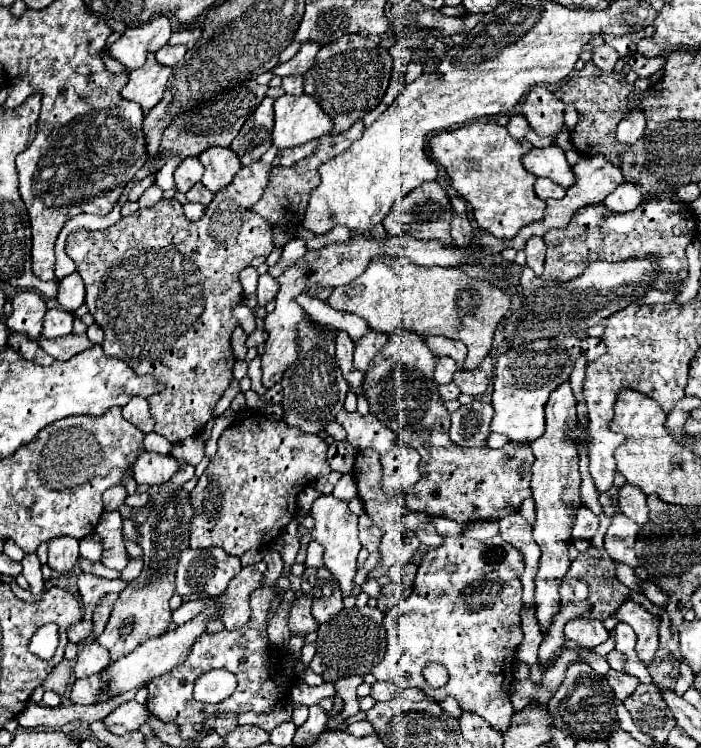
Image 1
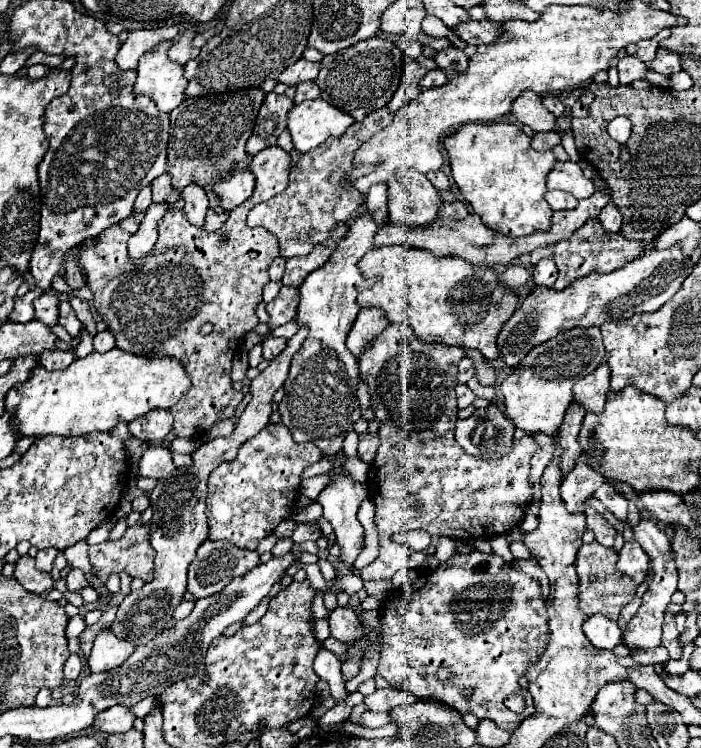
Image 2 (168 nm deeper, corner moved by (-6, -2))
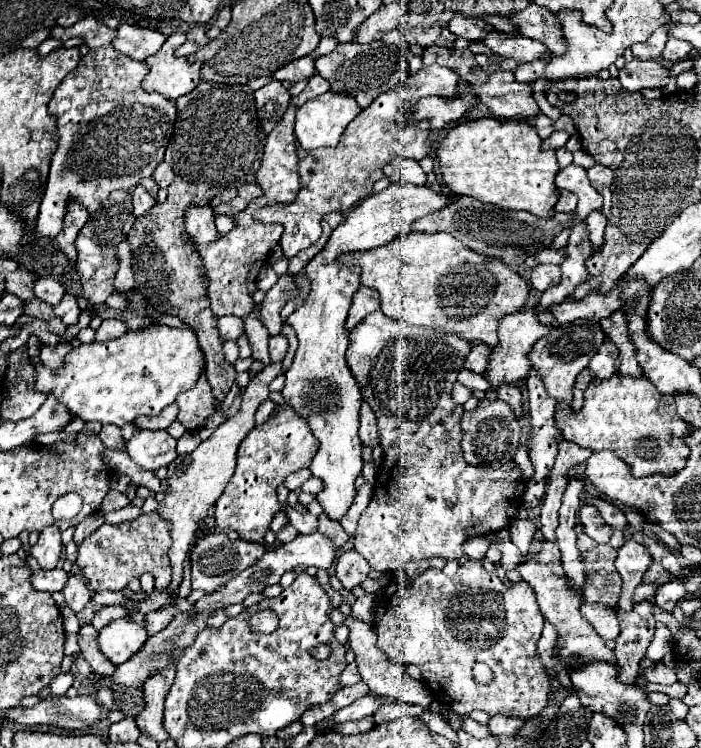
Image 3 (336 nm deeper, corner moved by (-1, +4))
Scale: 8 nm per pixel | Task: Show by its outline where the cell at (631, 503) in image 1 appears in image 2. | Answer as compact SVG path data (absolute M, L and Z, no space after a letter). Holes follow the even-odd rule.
M641 518L639 526L633 530L635 540L641 544L641 548L647 552L647 556L651 558L651 568L653 568L653 580L647 588L647 592L643 594L643 606L637 610L637 614L629 620L625 632L623 632L623 644L629 648L629 652L633 654L635 650L649 650L649 648L657 648L661 644L661 624L663 624L663 614L667 604L671 602L673 592L677 590L677 568L675 568L675 558L673 558L673 548L671 548L671 540L667 538L667 534L651 520Z

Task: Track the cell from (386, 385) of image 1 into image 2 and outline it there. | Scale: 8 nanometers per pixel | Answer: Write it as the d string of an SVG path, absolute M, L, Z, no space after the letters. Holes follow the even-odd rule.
M389 324L383 334L379 334L359 356L361 380L369 386L371 408L379 420L381 446L377 458L369 468L369 490L375 502L375 528L379 532L379 554L377 558L361 570L363 580L385 580L393 578L401 568L419 568L423 560L435 554L439 538L451 538L459 542L469 540L489 540L511 532L523 520L525 508L531 502L533 488L529 484L529 458L537 450L537 442L531 434L525 434L515 442L513 452L495 462L485 462L469 456L453 438L453 428L457 422L457 364L465 356L465 348L447 346L437 342L419 340L407 324ZM407 530L425 530L431 534L431 546L427 550L415 552L409 546L397 544L393 536Z

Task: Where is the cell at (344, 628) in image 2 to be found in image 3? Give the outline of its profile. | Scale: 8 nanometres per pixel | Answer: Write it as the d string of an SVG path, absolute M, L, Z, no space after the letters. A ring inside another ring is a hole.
M344 616L344 626L348 626L350 636L348 636L348 644L350 650L356 654L356 664L358 664L358 672L362 676L362 680L370 686L370 690L374 694L380 696L388 696L394 698L396 702L406 702L406 704L420 704L420 706L428 706L432 696L428 696L428 690L424 686L424 682L414 680L408 676L408 672L404 670L404 666L398 666L390 660L386 660L386 656L380 654L378 646L376 646L376 630L370 624L364 624L362 620L354 618L354 616Z

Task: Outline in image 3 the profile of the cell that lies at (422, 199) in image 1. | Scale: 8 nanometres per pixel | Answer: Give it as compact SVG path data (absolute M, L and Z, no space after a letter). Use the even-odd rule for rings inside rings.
M398 156L398 158L390 160L384 166L384 174L388 176L390 182L404 180L404 182L412 182L412 184L426 184L426 174L418 166L418 162L410 160L410 158L404 158L404 156Z

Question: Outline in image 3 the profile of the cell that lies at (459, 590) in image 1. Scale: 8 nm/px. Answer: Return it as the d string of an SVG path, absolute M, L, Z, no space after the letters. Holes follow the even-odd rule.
M468 560L458 568L454 578L442 576L442 580L438 580L438 572L426 574L424 578L422 572L416 580L398 585L397 590L395 582L391 582L380 594L380 602L375 611L374 627L380 652L390 658L390 662L418 666L422 672L422 682L430 690L430 694L456 714L470 714L472 710L482 710L490 716L504 714L532 718L542 710L542 706L546 706L550 682L536 654L536 644L542 636L544 618L538 610L534 590L528 582L516 582L508 588L492 572L480 576L478 560ZM476 662L484 662L492 668L492 684L480 686L474 682L472 666Z

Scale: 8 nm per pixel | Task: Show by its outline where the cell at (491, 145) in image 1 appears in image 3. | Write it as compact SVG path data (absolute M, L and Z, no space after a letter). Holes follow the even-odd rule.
M480 118L448 128L436 154L444 184L458 196L466 194L498 208L526 210L538 218L550 218L558 200L554 176L560 166L554 152L542 152L540 144L534 126L526 122Z

